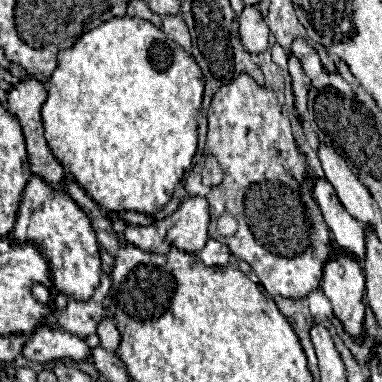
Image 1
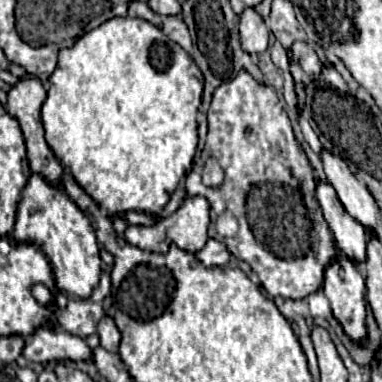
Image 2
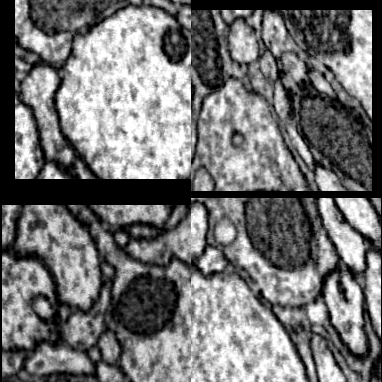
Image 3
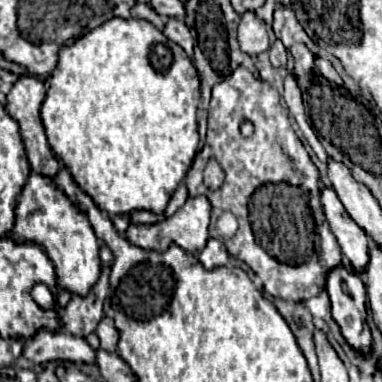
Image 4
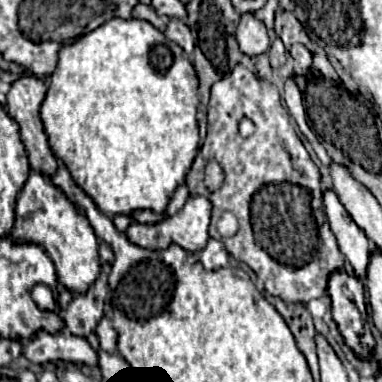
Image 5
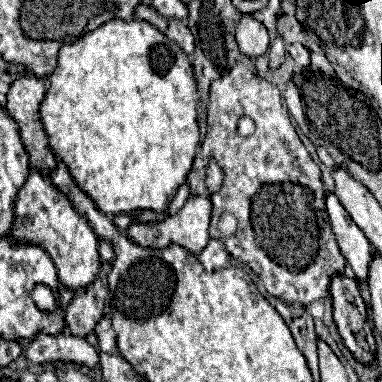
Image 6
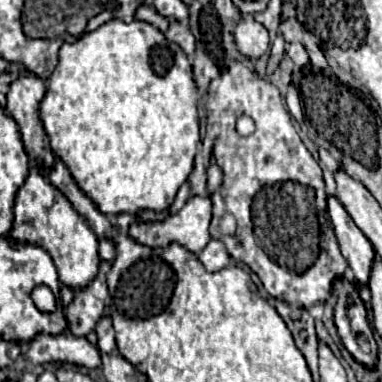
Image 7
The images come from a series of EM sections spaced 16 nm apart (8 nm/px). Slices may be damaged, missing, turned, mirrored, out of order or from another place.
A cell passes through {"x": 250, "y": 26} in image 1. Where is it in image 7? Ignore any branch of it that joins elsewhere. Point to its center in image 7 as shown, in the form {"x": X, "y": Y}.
{"x": 251, "y": 38}

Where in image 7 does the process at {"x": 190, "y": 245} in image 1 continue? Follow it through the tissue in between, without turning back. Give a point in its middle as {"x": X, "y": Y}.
{"x": 190, "y": 227}

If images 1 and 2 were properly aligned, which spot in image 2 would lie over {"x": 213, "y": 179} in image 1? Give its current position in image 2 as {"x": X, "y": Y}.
{"x": 213, "y": 179}

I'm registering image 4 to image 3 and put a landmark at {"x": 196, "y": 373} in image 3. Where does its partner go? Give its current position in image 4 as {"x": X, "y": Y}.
{"x": 198, "y": 366}

